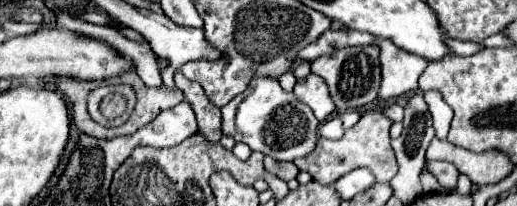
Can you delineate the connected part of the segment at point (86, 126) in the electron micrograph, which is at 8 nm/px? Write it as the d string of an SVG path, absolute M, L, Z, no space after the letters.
M51 77L51 83L71 103L72 120L75 121L75 125L87 135L101 137L101 125L97 125L87 113L87 93L95 89L95 81L75 81L75 79L63 79L63 77L53 79Z

